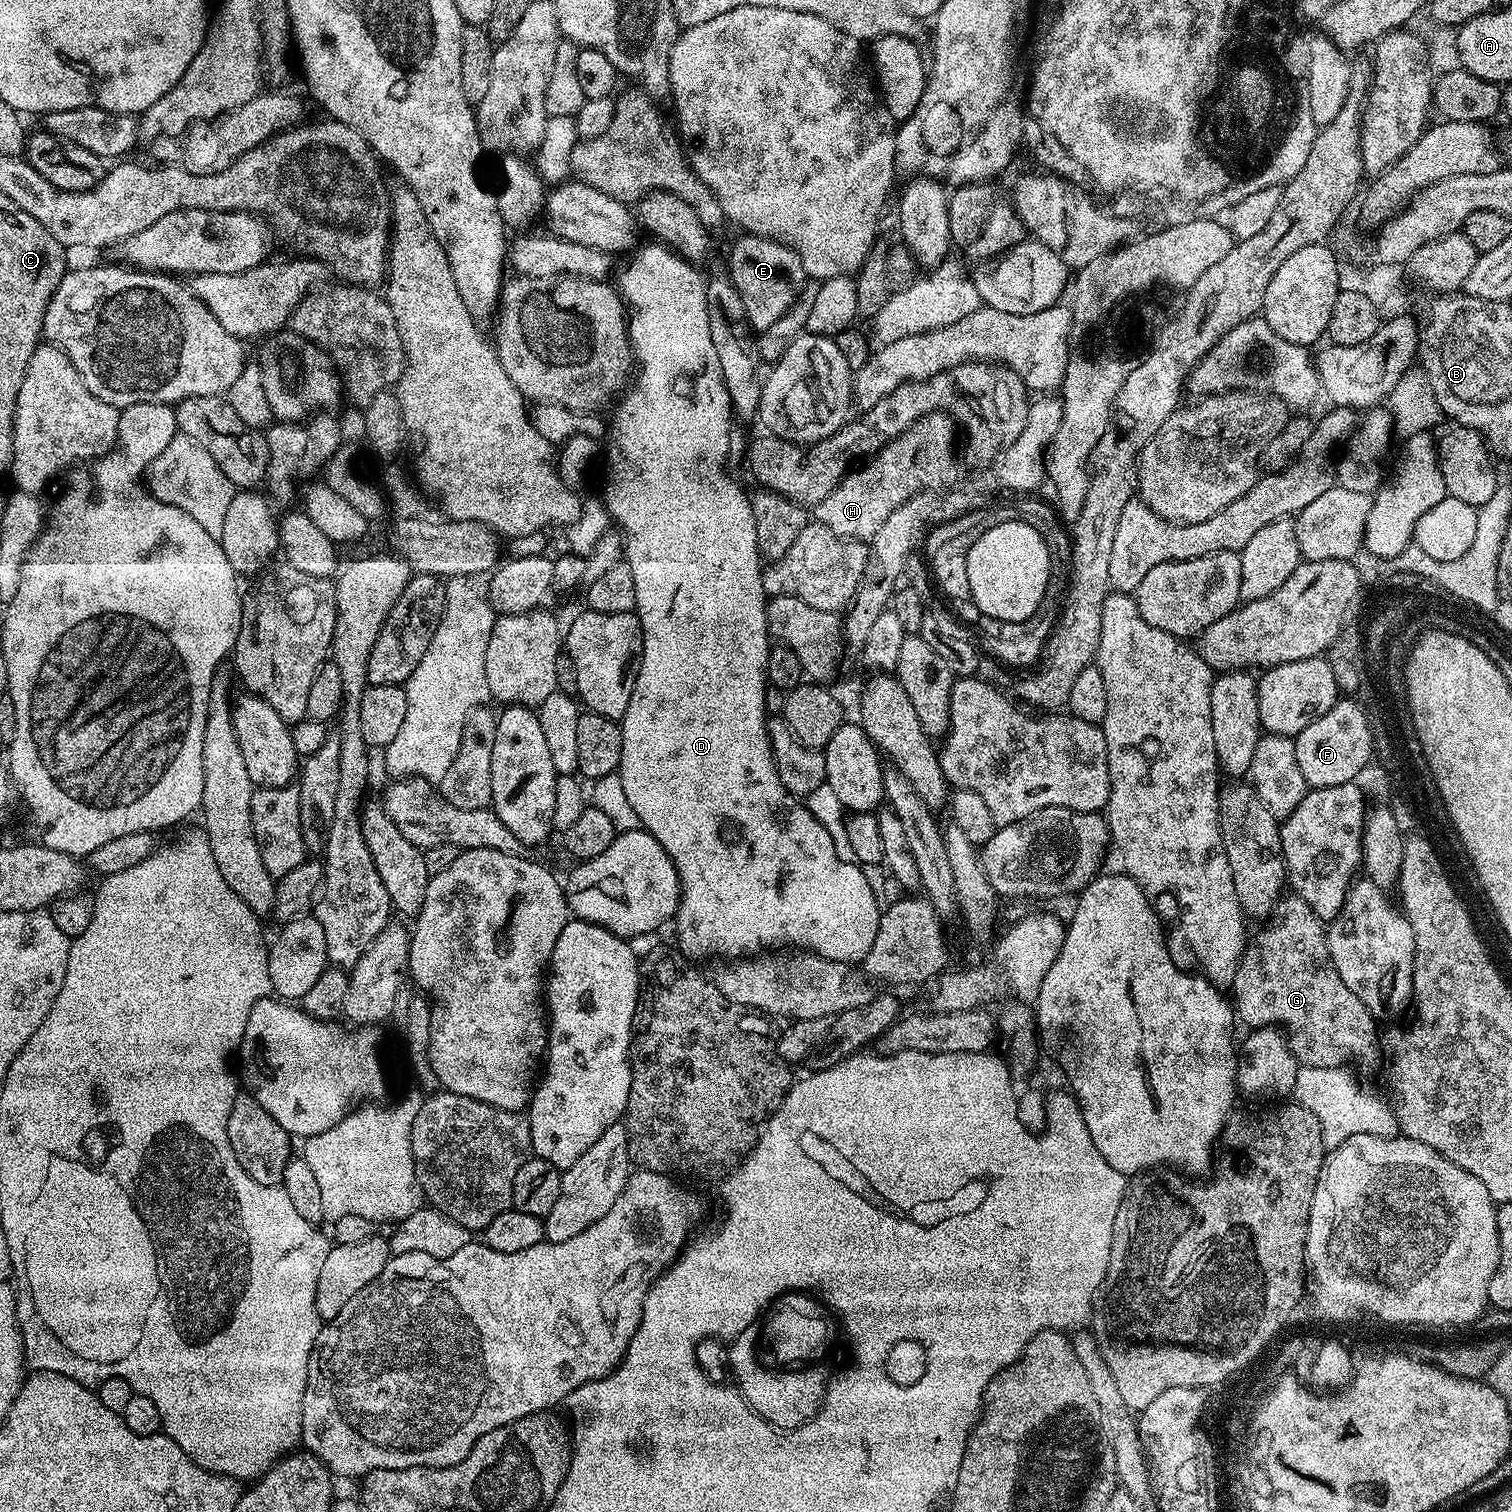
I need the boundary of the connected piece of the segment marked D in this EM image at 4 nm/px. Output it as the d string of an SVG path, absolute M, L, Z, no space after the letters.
M660 242L648 243L652 244L641 243L629 255L633 256L629 258L628 265L620 272L618 291L626 305L627 311L630 313L628 316L628 342L632 350L636 369L630 387L619 397L618 403L615 405L615 408L617 407L616 413L613 414L612 420L610 416L610 423L606 428L606 445L608 444L608 485L605 486L604 493L602 493L604 507L608 509L609 517L615 523L617 520L621 524L619 527L626 537L622 544L622 556L630 566L630 574L634 574L634 594L636 595L636 607L634 611L640 617L640 625L642 626L642 634L644 635L644 645L642 646L642 654L640 655L640 669L638 670L638 678L634 682L634 694L630 694L630 706L626 706L626 714L620 724L620 729L622 730L622 758L620 759L618 775L622 778L622 787L626 789L626 798L630 801L630 806L634 806L634 814L638 814L640 827L654 838L658 838L662 850L666 850L666 854L670 854L670 858L678 870L678 878L680 879L680 905L674 917L674 925L676 924L676 936L680 939L678 941L678 947L681 952L692 958L697 958L696 956L728 956L724 958L736 958L741 954L760 954L765 950L775 949L772 948L775 944L788 944L784 946L795 946L800 950L815 952L816 955L822 958L840 960L846 965L856 966L863 962L866 954L870 954L870 946L874 946L876 935L878 934L878 926L880 925L882 904L876 901L879 900L878 893L870 886L870 882L864 873L864 868L851 859L845 858L843 860L836 853L836 840L828 833L827 826L810 809L803 808L800 805L803 803L786 790L786 786L776 769L776 759L772 753L772 743L768 741L770 713L764 708L766 690L770 687L768 682L768 653L770 651L770 643L768 644L768 640L770 641L770 633L768 631L768 600L764 595L762 557L758 550L758 530L756 529L756 519L754 518L752 502L749 493L747 491L744 493L740 489L742 488L741 481L732 477L726 468L727 450L730 446L730 432L734 429L734 422L732 422L732 420L734 421L734 413L732 403L730 402L730 394L726 390L724 379L722 378L722 366L718 366L718 354L714 351L714 342L710 338L710 314L708 313L708 303L706 302L706 290L708 289L706 276L703 276L696 269L699 267L693 266L683 256L677 256L671 247L665 246Z

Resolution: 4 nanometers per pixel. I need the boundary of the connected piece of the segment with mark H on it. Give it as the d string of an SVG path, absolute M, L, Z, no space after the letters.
M941 410L922 417L901 436L891 437L867 461L865 468L849 471L840 485L821 504L815 505L815 523L826 526L845 541L871 542L890 514L910 498L924 494L924 484L944 484L944 464L948 464L948 456L958 456L956 428L957 421Z

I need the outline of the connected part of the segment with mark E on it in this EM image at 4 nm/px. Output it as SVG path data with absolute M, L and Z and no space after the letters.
M740 234L733 242L726 275L732 279L732 285L742 298L749 329L757 333L766 332L788 312L793 303L801 299L800 291L806 283L802 258L798 258L790 246L755 234Z

